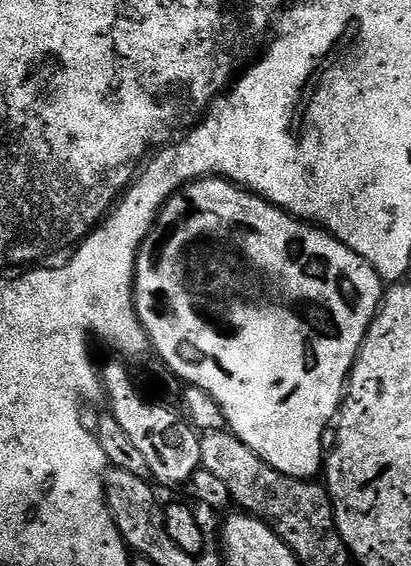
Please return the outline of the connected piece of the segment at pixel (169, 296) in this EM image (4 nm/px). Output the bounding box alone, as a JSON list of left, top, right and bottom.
[134,178,384,480]

